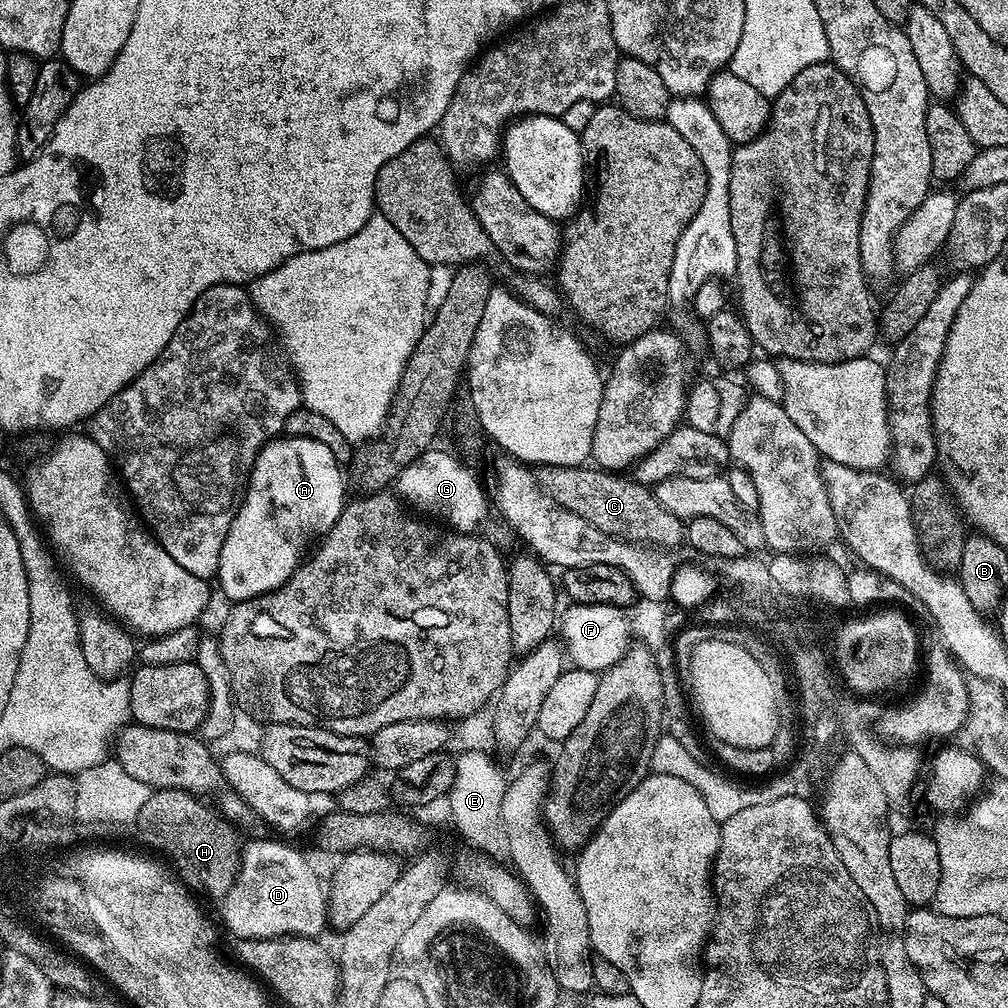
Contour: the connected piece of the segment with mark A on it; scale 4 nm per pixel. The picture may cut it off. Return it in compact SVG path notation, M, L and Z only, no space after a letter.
M281 434L260 447L252 472L248 475L240 507L230 522L226 542L222 542L222 558L216 571L228 602L249 600L273 592L292 577L302 563L300 552L307 553L308 543L327 534L342 514L346 503L346 476L340 472L343 472L342 465L336 461L334 454L330 454L329 448L322 446L322 442L314 442L314 438Z

